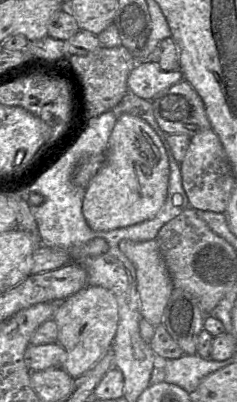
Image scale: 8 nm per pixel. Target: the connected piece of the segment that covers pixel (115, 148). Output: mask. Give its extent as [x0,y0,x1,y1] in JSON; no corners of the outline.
[82,114,170,231]

